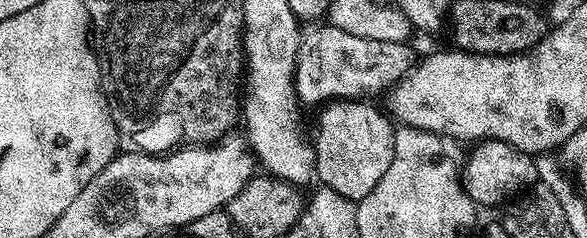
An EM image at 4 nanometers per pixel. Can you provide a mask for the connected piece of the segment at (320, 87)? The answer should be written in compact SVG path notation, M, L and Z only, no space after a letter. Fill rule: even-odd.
M323 26L315 32L306 32L298 47L298 65L294 67L294 95L299 105L325 105L339 98L381 97L399 84L416 63L416 55L409 43L376 42L356 38L345 30Z

